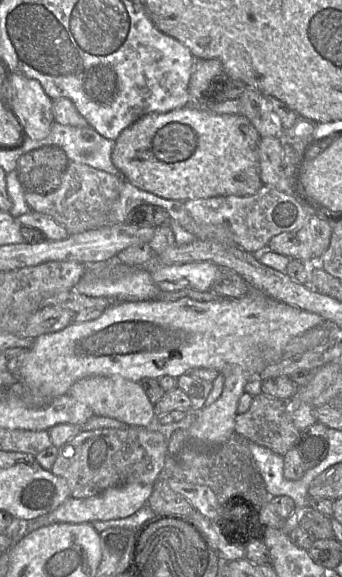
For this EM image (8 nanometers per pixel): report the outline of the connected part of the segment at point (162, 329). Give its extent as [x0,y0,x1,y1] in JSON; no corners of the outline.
[16,291,325,449]

